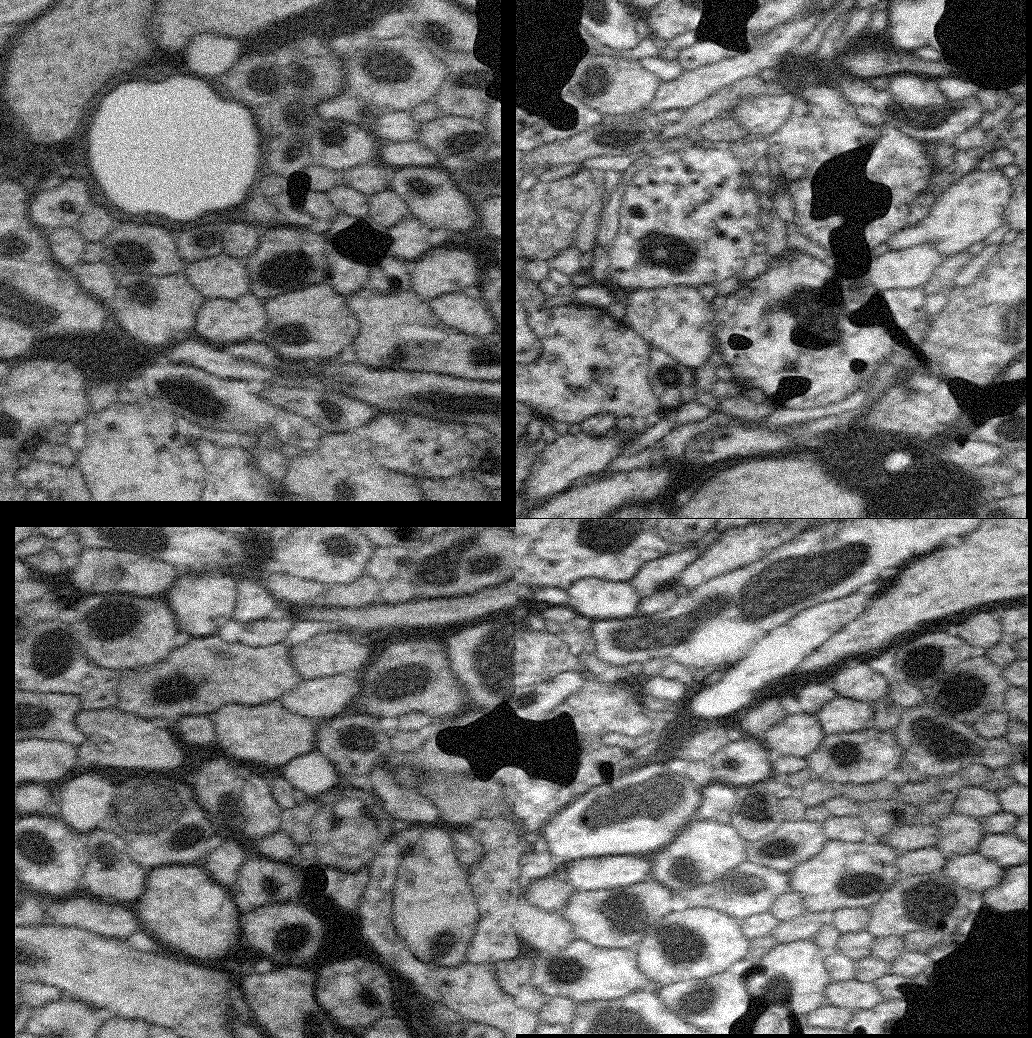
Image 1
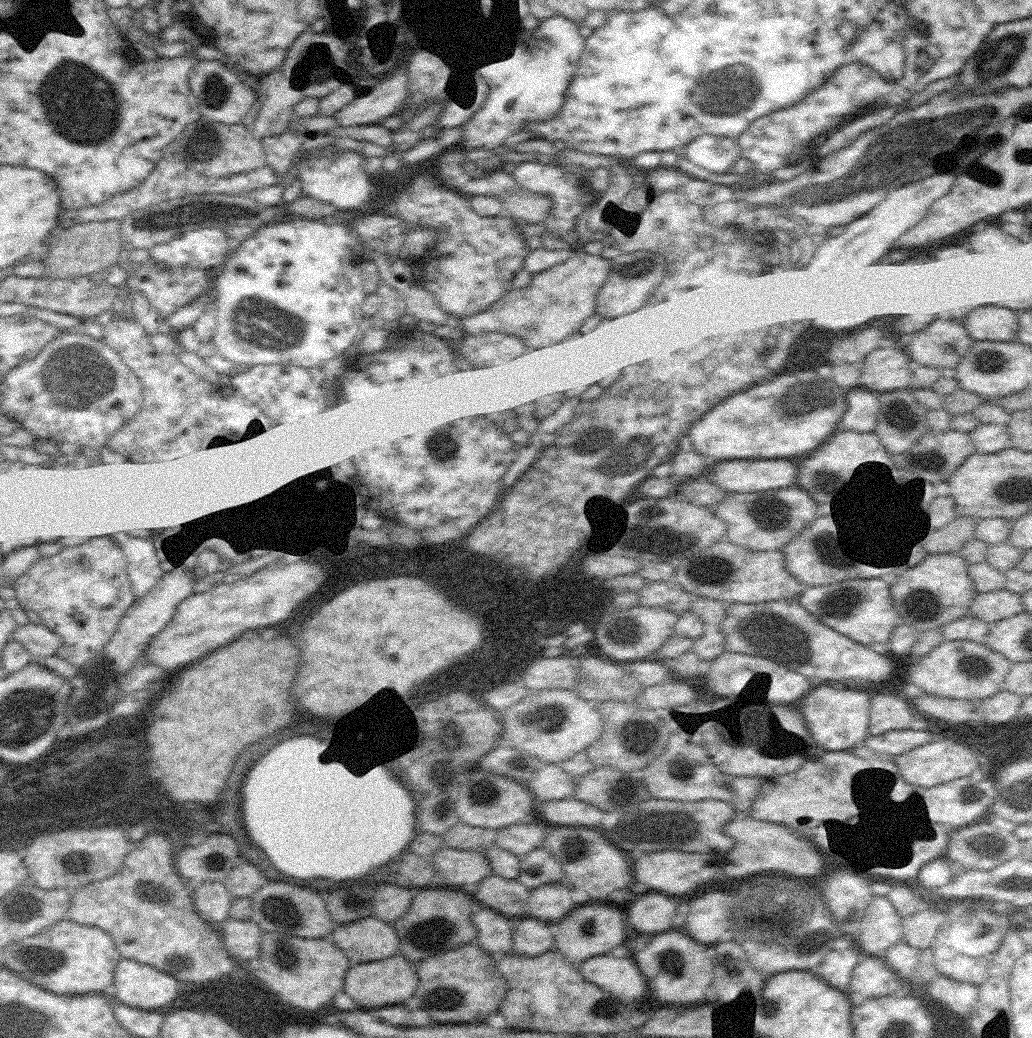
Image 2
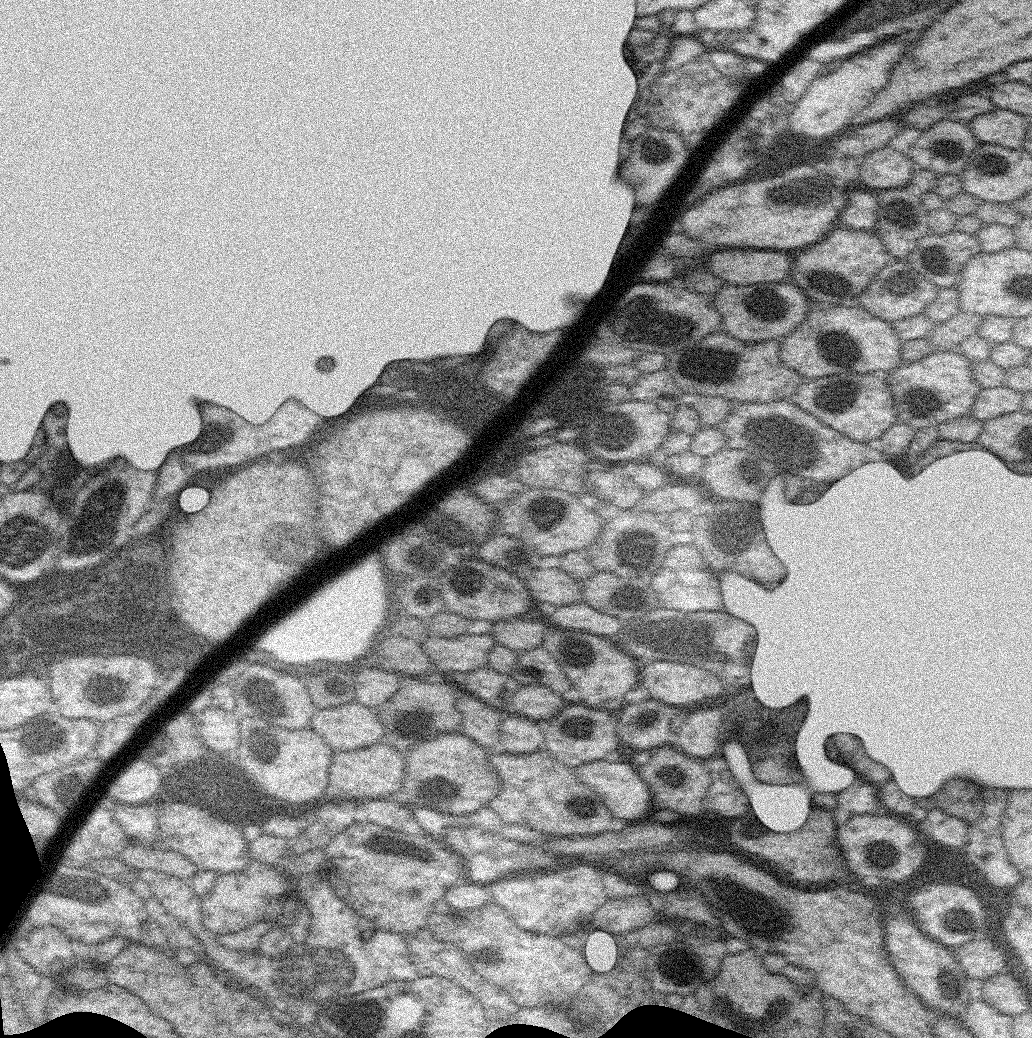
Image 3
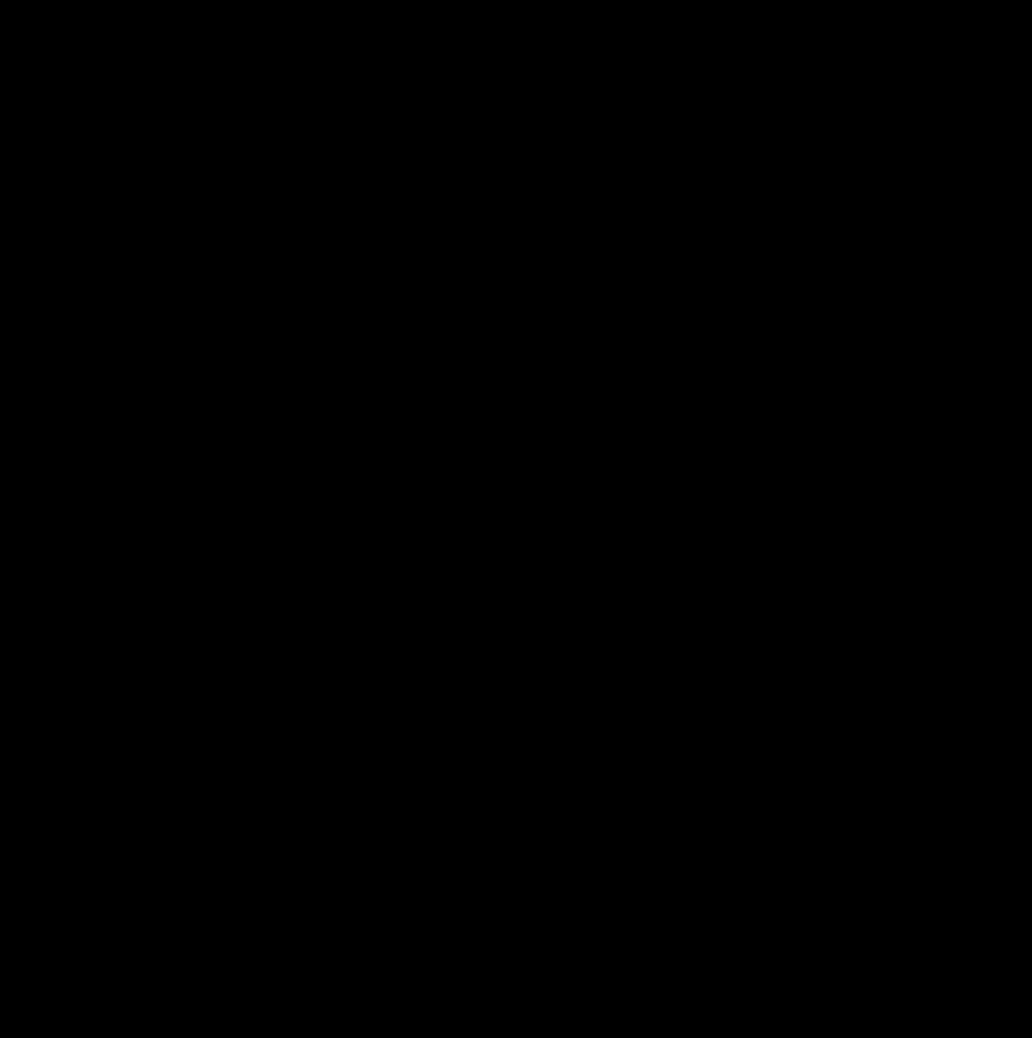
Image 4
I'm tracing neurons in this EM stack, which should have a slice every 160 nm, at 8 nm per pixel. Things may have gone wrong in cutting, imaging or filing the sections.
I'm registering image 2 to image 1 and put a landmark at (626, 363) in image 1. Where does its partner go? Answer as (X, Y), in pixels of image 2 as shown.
(228, 428)

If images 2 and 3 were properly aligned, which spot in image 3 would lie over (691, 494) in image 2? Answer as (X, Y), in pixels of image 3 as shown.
(665, 282)

